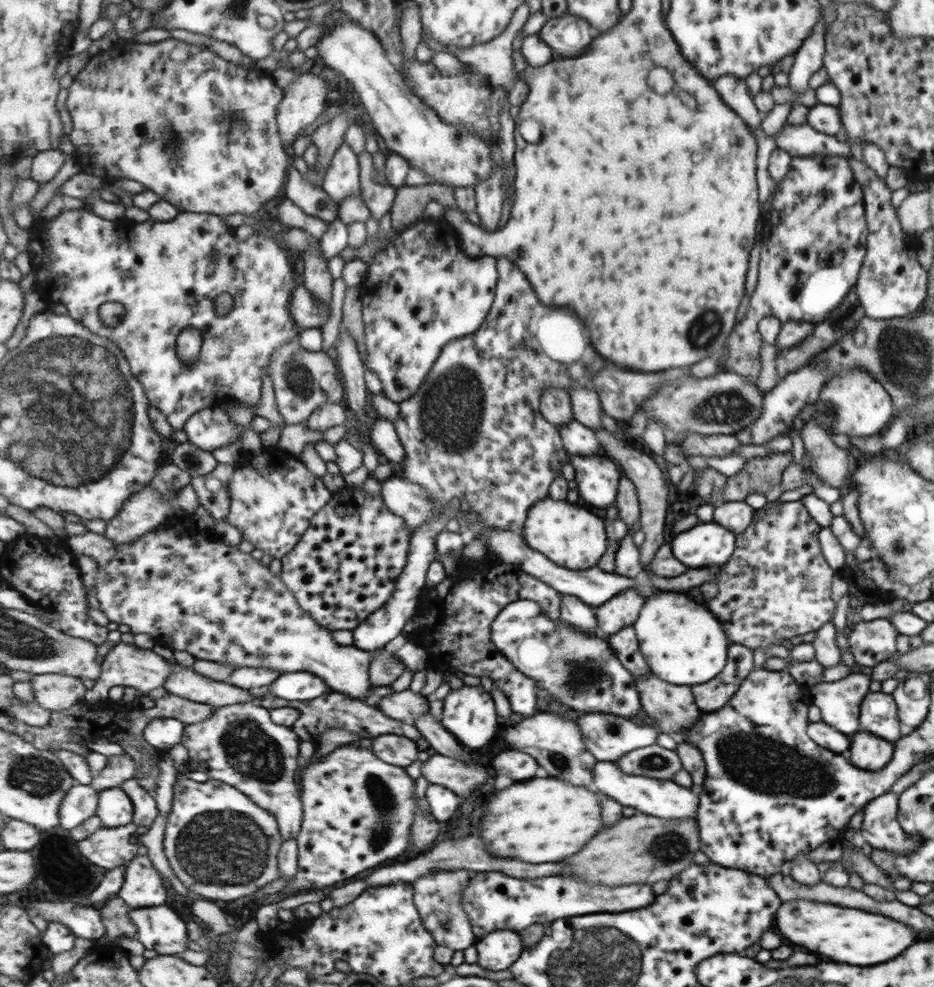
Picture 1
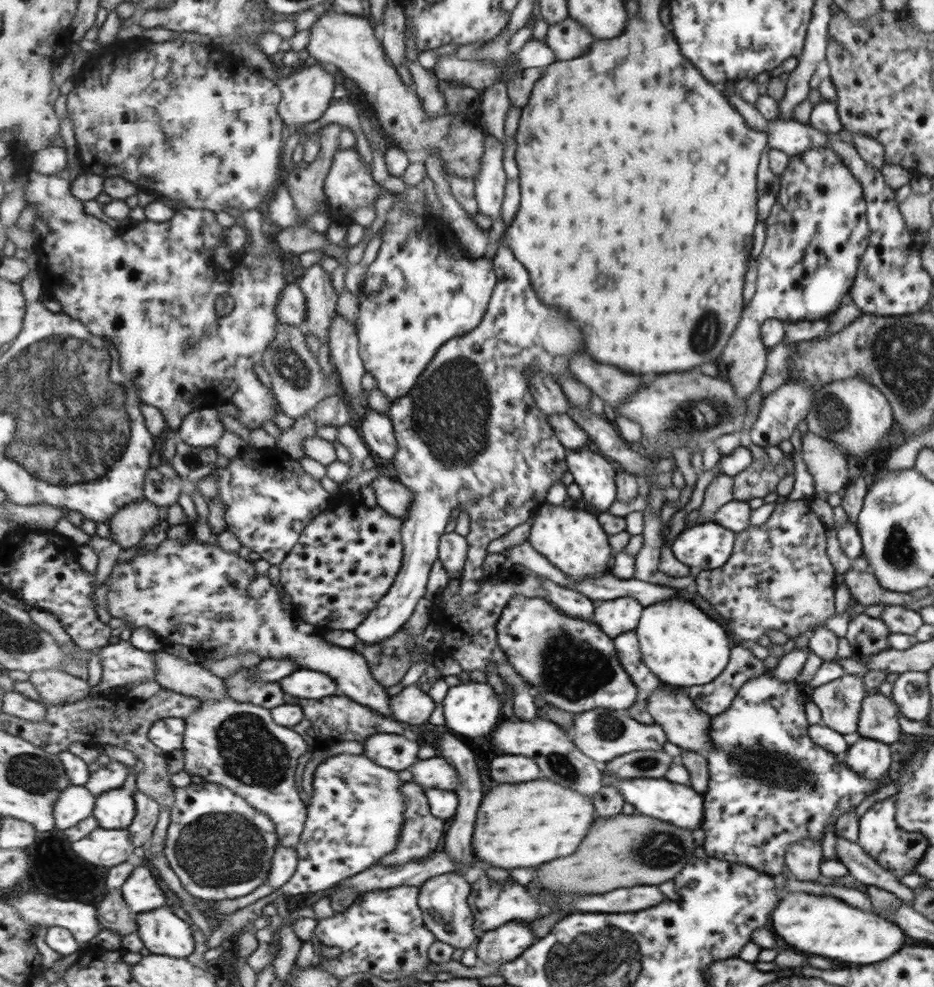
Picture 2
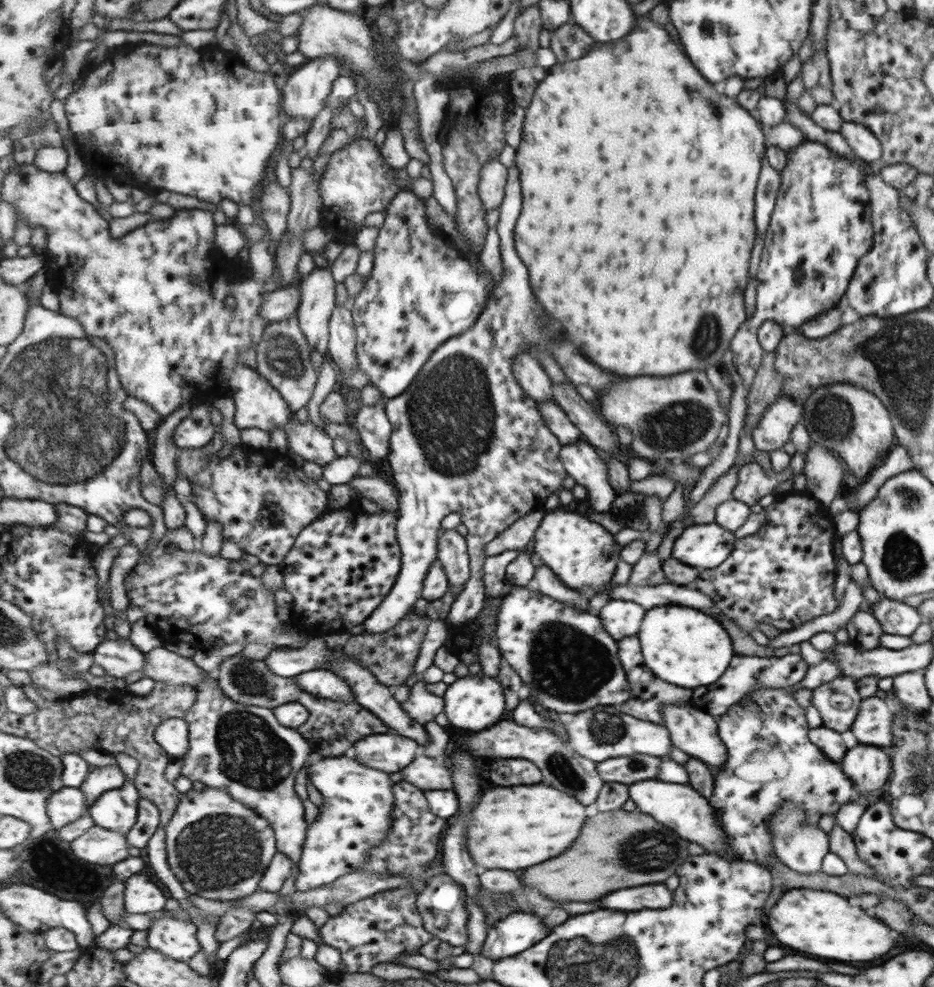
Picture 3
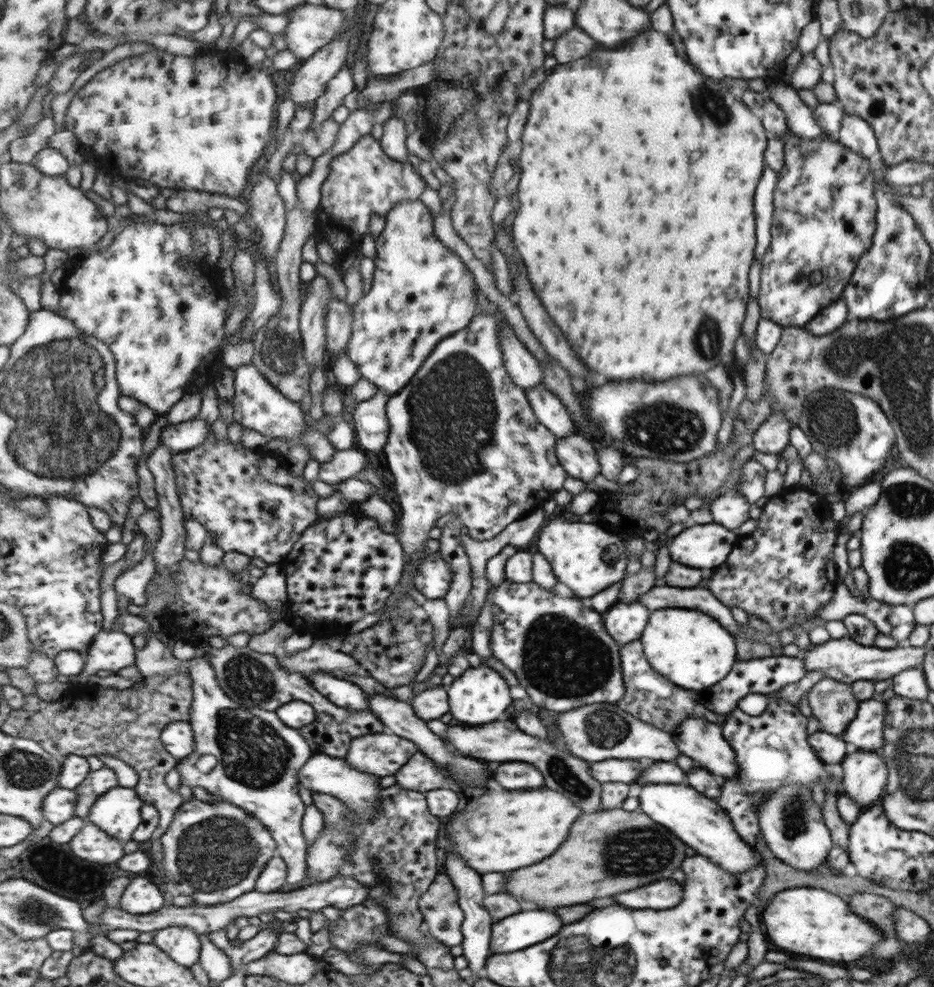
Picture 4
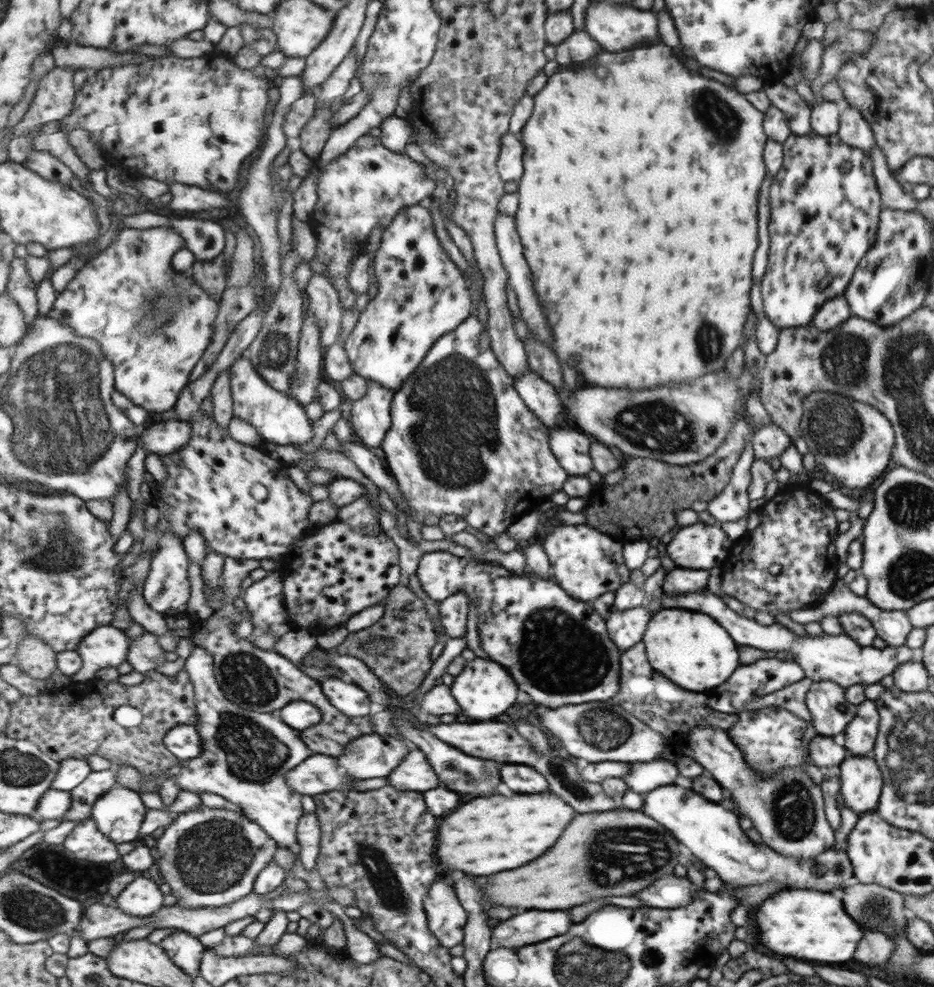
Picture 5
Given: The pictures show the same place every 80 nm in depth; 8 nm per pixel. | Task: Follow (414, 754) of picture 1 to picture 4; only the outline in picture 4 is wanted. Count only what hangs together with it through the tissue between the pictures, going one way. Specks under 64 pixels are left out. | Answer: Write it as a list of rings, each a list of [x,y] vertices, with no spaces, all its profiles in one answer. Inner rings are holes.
[[[394,733],[369,734],[357,738],[345,760],[351,766],[367,774],[379,777],[395,776],[409,762],[409,756],[419,746]]]

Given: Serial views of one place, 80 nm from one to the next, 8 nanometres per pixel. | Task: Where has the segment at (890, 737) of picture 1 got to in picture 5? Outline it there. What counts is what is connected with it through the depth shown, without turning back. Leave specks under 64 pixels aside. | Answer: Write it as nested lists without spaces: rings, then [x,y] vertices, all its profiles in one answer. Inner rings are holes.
[[[865,699],[856,707],[855,716],[845,726],[843,747],[853,757],[865,757],[865,754],[873,747],[875,732],[879,732],[881,717],[879,716],[878,704],[873,700]]]

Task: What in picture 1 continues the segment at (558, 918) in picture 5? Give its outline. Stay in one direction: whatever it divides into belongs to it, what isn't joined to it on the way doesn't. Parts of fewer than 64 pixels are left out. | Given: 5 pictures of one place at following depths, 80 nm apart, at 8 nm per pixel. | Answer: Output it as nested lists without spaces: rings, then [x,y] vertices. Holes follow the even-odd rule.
[[[514,930],[495,931],[483,935],[475,944],[478,948],[477,964],[487,970],[507,970],[514,966],[526,950],[520,932]]]

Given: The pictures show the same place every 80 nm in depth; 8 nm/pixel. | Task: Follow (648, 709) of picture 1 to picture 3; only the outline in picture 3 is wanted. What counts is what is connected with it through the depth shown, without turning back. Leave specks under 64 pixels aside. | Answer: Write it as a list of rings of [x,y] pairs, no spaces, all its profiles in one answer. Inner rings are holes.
[[[683,704],[662,705],[663,727],[667,730],[671,746],[677,748],[688,757],[698,758],[712,770],[720,768],[726,759],[726,746],[722,744],[721,737],[718,736],[718,724],[714,717],[702,712],[699,708],[683,706]]]

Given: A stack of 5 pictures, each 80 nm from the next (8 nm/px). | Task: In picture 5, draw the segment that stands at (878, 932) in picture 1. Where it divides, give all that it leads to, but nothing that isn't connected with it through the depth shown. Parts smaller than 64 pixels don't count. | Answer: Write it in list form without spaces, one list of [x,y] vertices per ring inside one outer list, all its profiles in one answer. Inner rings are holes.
[[[783,890],[765,898],[755,912],[755,924],[759,942],[767,950],[809,962],[851,960],[855,944],[863,934],[861,928],[843,912],[839,899],[815,890]]]

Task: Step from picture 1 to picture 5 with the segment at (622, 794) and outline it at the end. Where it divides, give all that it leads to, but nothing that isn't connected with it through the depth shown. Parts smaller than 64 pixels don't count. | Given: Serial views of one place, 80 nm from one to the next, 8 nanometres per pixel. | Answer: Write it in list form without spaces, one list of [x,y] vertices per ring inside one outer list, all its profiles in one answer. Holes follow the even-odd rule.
[[[676,785],[659,786],[643,794],[642,798],[643,814],[668,829],[679,844],[688,848],[723,882],[743,887],[761,882],[779,882],[787,888],[819,888],[819,892],[831,892],[833,888],[842,888],[844,881],[854,874],[846,852],[831,849],[819,855],[819,860],[795,860],[789,856],[779,856],[763,844],[753,843],[742,832],[744,824],[739,822],[735,812],[731,812],[723,803],[709,801],[690,789]]]

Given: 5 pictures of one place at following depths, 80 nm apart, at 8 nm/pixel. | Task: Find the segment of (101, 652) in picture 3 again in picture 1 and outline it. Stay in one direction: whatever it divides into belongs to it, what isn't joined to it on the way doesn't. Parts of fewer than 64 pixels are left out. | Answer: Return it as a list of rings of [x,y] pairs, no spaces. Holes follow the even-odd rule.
[[[120,642],[113,646],[104,657],[101,676],[95,680],[93,687],[87,689],[84,701],[87,703],[108,701],[109,690],[115,688],[115,686],[131,686],[137,692],[149,692],[149,690],[153,691],[159,687],[164,688],[166,680],[170,679],[173,672],[173,665],[153,650]]]

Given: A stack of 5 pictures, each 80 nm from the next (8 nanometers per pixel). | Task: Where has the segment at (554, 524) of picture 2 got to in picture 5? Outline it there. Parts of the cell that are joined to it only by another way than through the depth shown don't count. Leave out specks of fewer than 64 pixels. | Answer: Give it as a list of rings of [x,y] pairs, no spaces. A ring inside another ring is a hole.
[[[587,523],[576,525],[557,525],[543,541],[552,572],[556,581],[577,600],[587,603],[599,602],[599,598],[609,592],[619,590],[626,583],[630,570],[623,566],[621,542],[593,528]]]

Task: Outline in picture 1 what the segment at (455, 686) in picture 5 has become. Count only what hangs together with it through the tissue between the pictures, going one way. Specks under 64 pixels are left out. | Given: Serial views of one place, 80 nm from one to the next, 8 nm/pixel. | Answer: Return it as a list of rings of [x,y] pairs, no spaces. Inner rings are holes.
[[[463,685],[458,689],[451,690],[443,700],[442,724],[444,728],[457,736],[457,740],[471,748],[483,748],[489,744],[489,740],[495,738],[499,732],[498,707],[491,692],[487,692],[482,685]]]

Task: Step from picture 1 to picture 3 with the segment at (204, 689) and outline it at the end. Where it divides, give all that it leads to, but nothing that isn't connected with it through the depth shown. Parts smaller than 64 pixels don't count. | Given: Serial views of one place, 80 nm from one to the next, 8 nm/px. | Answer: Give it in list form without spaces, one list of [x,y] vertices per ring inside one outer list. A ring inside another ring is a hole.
[[[158,646],[146,653],[144,676],[154,681],[163,681],[172,685],[189,685],[198,688],[207,677],[191,658],[185,658]]]

